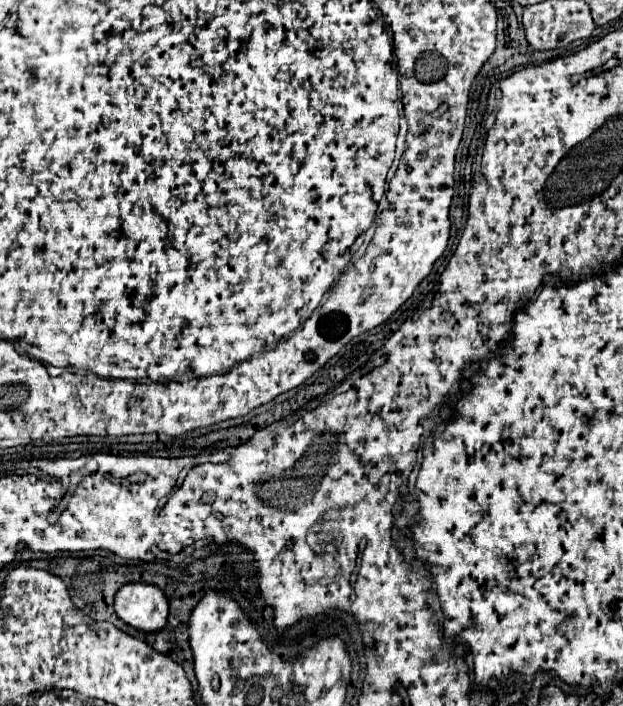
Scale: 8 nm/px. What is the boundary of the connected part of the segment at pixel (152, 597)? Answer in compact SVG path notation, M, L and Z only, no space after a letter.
M131 582L121 586L115 594L113 608L123 622L143 632L161 630L169 614L165 594L157 586L145 582Z

